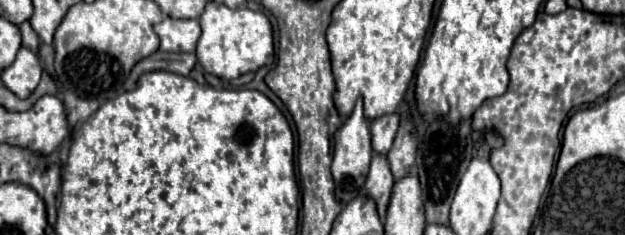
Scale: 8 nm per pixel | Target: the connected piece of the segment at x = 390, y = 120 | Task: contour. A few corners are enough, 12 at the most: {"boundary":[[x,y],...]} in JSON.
{"boundary":[[400,114],[370,122],[372,148],[386,154],[400,126]]}

